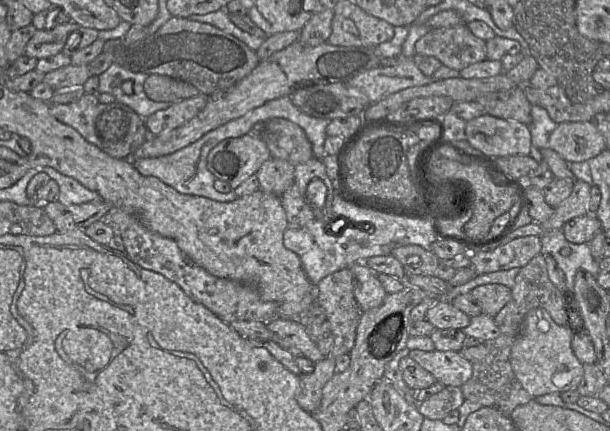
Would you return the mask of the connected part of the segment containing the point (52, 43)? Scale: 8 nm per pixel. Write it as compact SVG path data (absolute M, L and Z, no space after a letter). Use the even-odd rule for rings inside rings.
M73 21L61 24L52 30L37 30L25 48L25 55L36 59L45 59L64 50L68 37L83 28Z

